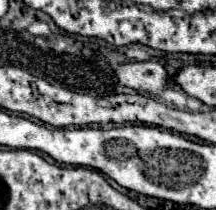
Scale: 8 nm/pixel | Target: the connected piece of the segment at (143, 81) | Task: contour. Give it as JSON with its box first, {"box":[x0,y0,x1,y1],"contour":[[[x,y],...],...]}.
{"box":[114,61,166,93],"contour":[[[132,61],[122,63],[114,69],[116,79],[120,85],[126,85],[136,91],[146,93],[160,93],[166,89],[166,69],[156,61]]]}

